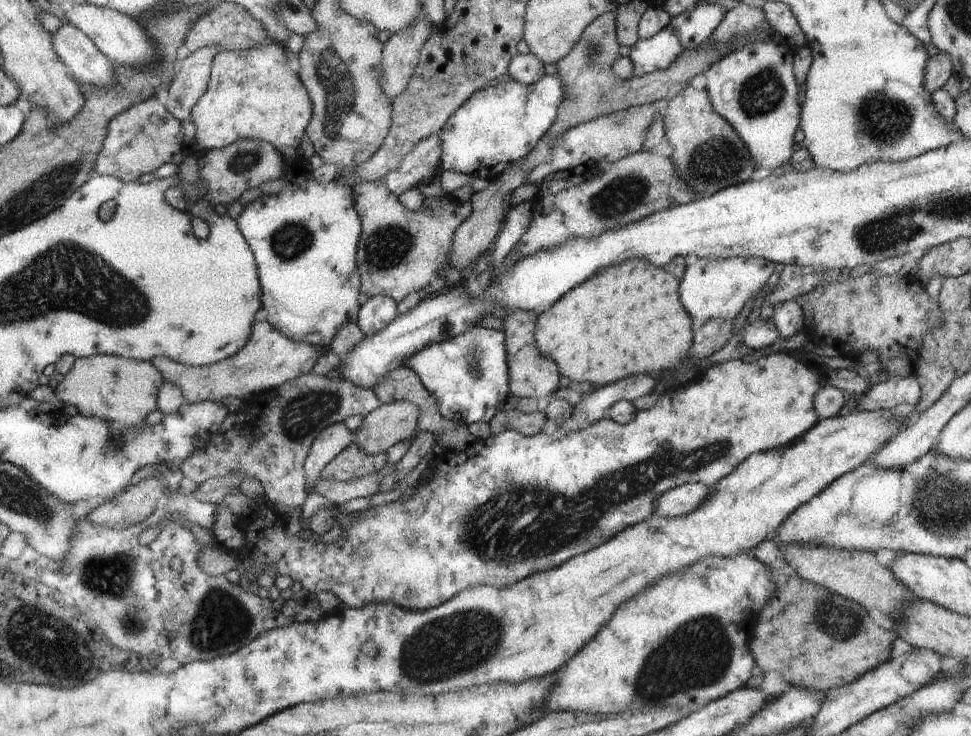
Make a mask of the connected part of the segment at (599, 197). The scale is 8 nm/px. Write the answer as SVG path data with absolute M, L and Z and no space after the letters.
M639 151L638 153L622 158L621 160L618 160L617 162L614 162L608 165L606 171L603 171L601 176L598 176L598 177L588 176L584 179L584 181L580 182L580 184L576 184L575 187L574 187L574 184L570 182L570 180L565 179L564 175L556 176L552 180L547 180L547 182L538 184L538 186L540 190L539 190L539 194L537 195L537 198L535 199L534 208L532 210L533 212L532 222L530 222L530 226L528 226L528 229L526 230L526 232L524 232L524 235L520 238L520 241L518 242L518 244L516 244L516 246L512 248L512 251L506 256L506 259L504 260L506 271L508 269L511 269L513 265L517 263L518 261L520 261L522 258L532 255L533 253L536 253L537 251L540 251L541 249L551 249L552 247L555 247L556 245L560 245L561 243L564 243L570 237L598 236L604 230L614 229L621 225L628 225L629 223L637 222L638 220L648 216L650 213L656 213L665 209L672 209L673 207L678 207L679 205L687 205L691 201L695 201L695 193L693 192L693 189L684 180L682 180L681 177L679 177L677 169L675 168L674 162L671 160L671 158L660 156L660 154L652 154L652 152L648 152L648 151Z

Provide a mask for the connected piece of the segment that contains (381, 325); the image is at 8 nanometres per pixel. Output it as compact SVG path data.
M377 295L359 308L356 323L362 333L370 337L389 326L398 314L397 303L392 298Z

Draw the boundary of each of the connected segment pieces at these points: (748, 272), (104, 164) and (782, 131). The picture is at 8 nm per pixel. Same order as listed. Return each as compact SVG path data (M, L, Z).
M753 257L698 259L686 265L680 284L680 302L690 316L692 327L700 328L702 324L715 319L734 321L746 304L761 300L774 270L775 264L770 260Z
M151 97L111 120L93 170L97 175L130 182L144 173L155 172L164 164L179 166L186 157L199 153L195 133L191 121L178 121L156 97Z
M784 38L757 41L724 56L704 73L714 112L734 128L751 153L757 169L775 170L791 160L800 112L800 84L793 64L795 52L794 46Z

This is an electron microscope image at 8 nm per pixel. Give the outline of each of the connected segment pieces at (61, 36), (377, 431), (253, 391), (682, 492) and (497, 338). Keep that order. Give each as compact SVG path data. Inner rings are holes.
M65 21L62 28L51 35L54 51L76 81L99 86L100 89L113 84L113 62L96 48L86 34Z
M395 400L362 417L361 426L352 434L353 442L366 455L382 455L400 442L418 434L417 407L408 400Z
M267 321L254 322L246 347L235 356L209 366L192 367L158 356L153 359L163 380L181 389L186 403L202 403L222 398L265 398L268 393L279 388L284 382L299 378L302 373L312 373L320 354L316 346L297 342L284 336Z
M687 483L663 493L656 501L652 513L662 517L690 515L699 508L709 496L710 487L701 483Z
M480 325L471 327L464 335L424 348L420 353L405 359L402 367L412 370L419 377L423 388L438 402L441 416L451 422L464 422L466 425L475 422L488 423L497 414L497 405L504 403L511 394L505 334L502 331L482 328Z

